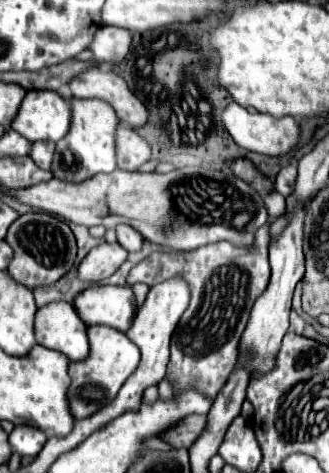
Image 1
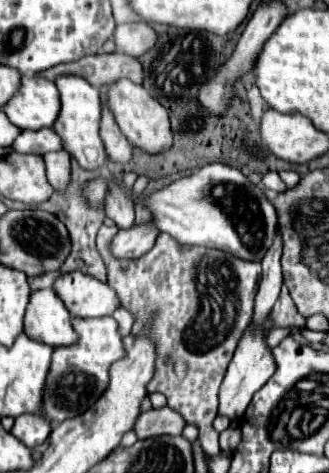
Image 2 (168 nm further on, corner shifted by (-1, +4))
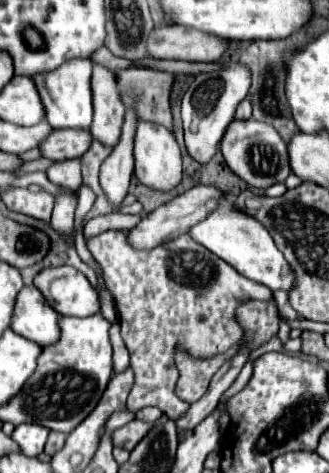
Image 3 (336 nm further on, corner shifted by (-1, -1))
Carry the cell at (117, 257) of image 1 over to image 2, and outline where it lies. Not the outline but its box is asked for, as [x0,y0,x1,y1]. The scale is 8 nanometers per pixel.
[110,225,158,259]

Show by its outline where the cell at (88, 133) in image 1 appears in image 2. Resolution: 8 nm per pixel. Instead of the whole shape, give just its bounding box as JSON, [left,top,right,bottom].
[54,77,108,169]

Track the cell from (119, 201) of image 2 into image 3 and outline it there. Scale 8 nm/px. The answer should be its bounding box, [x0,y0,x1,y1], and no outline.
[100,108,138,210]

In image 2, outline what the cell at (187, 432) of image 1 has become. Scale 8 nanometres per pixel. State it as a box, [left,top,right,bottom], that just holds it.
[134,407,186,439]

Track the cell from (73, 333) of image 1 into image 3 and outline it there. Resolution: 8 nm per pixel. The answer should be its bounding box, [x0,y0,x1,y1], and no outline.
[10,286,60,346]

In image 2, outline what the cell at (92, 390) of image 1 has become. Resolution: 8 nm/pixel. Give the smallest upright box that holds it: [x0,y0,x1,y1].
[44,317,126,421]

